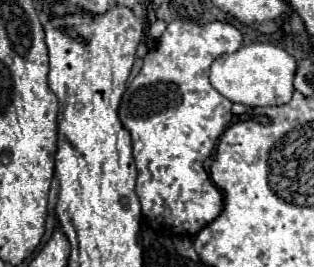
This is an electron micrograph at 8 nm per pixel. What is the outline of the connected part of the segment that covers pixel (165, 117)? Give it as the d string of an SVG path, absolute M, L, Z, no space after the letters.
M172 21L160 37L156 49L148 51L148 55L142 59L140 73L132 79L122 95L118 117L122 127L132 137L134 161L138 167L136 195L140 199L142 213L148 221L156 221L176 235L194 237L202 227L206 227L206 223L210 223L210 219L216 219L222 211L222 191L214 187L210 175L204 169L204 161L212 155L220 135L232 119L232 103L210 85L208 71L218 55L234 53L240 47L242 35L230 23L214 21L208 25L194 25L188 21Z

